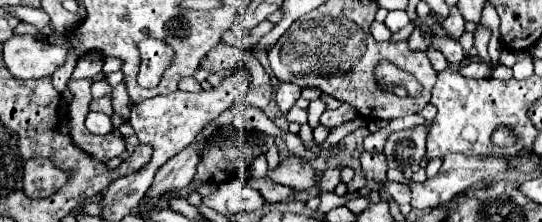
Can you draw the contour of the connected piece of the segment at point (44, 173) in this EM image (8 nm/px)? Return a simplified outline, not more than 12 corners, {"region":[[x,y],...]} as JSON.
{"region":[[47,158],[25,164],[23,188],[29,198],[47,198],[71,174]]}

